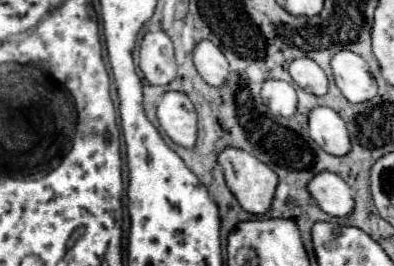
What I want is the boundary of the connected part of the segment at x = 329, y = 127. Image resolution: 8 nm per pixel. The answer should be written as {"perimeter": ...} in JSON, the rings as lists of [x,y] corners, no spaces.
{"perimeter":[[[321,106],[309,114],[309,134],[327,154],[345,156],[351,150],[347,126],[331,108]]]}

